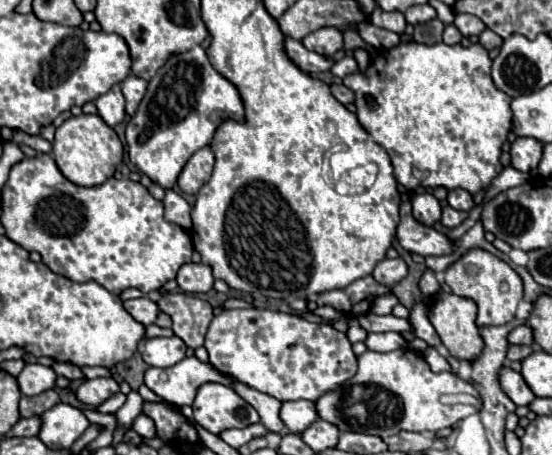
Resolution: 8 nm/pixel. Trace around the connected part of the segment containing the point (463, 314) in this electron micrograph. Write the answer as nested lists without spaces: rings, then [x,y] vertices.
[[[439,293],[435,297],[429,319],[451,357],[473,363],[481,355],[485,343],[481,341],[475,315],[477,307],[469,299],[451,293]]]

